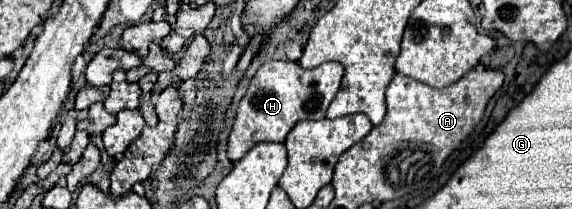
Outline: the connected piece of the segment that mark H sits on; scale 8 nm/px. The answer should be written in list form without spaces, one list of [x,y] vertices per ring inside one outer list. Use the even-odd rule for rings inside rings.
[[[290,60],[264,62],[250,80],[246,96],[238,104],[236,122],[228,138],[228,158],[232,162],[240,160],[258,142],[284,142],[286,134],[300,120],[324,118],[328,104],[340,88],[342,74],[344,68],[338,62],[324,62],[312,70],[304,70],[298,62]]]

